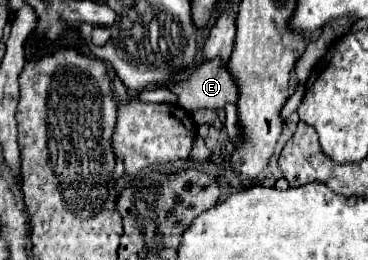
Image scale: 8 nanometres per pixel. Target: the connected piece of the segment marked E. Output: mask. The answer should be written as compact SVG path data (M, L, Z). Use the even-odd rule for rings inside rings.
M220 58L204 62L190 78L176 82L170 90L178 96L178 104L186 110L198 108L214 108L220 110L226 104L236 104L238 100L238 84Z

